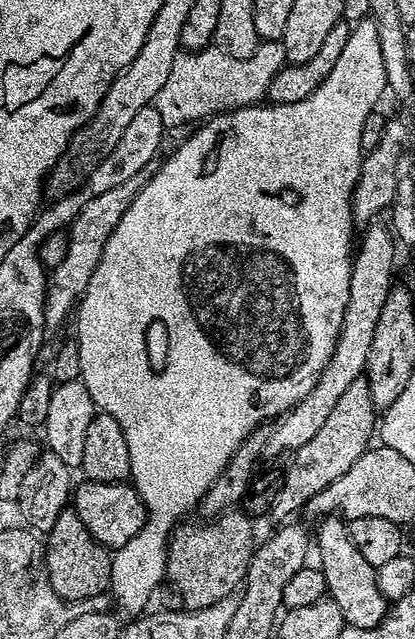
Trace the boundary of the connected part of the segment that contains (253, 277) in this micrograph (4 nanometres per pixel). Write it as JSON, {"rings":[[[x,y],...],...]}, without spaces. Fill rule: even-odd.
{"rings":[[[374,20],[366,21],[351,26],[349,44],[345,44],[333,72],[325,76],[317,92],[313,92],[305,100],[297,100],[297,104],[256,104],[230,111],[229,116],[212,116],[167,159],[164,157],[159,171],[148,177],[133,204],[121,218],[121,224],[117,224],[113,236],[109,236],[103,258],[77,303],[74,322],[76,321],[75,330],[79,333],[77,341],[81,352],[81,381],[89,396],[94,399],[96,407],[102,413],[113,416],[117,424],[121,424],[121,432],[125,432],[125,444],[129,444],[130,481],[147,509],[147,519],[143,522],[141,532],[137,532],[137,536],[133,536],[133,540],[126,542],[120,550],[114,551],[111,560],[110,597],[115,597],[117,605],[127,606],[131,616],[142,615],[150,607],[147,605],[151,602],[151,595],[158,588],[159,581],[164,581],[167,572],[167,548],[173,531],[186,519],[183,517],[191,509],[194,511],[198,507],[205,492],[209,492],[213,480],[217,480],[225,464],[229,464],[233,452],[237,452],[237,448],[253,431],[267,424],[263,422],[270,418],[278,419],[308,396],[334,354],[342,320],[345,319],[345,308],[349,304],[353,261],[351,233],[357,229],[352,214],[352,198],[365,155],[361,144],[361,128],[368,116],[376,113],[378,106],[375,105],[383,90],[385,94],[388,89],[379,29]]]}

